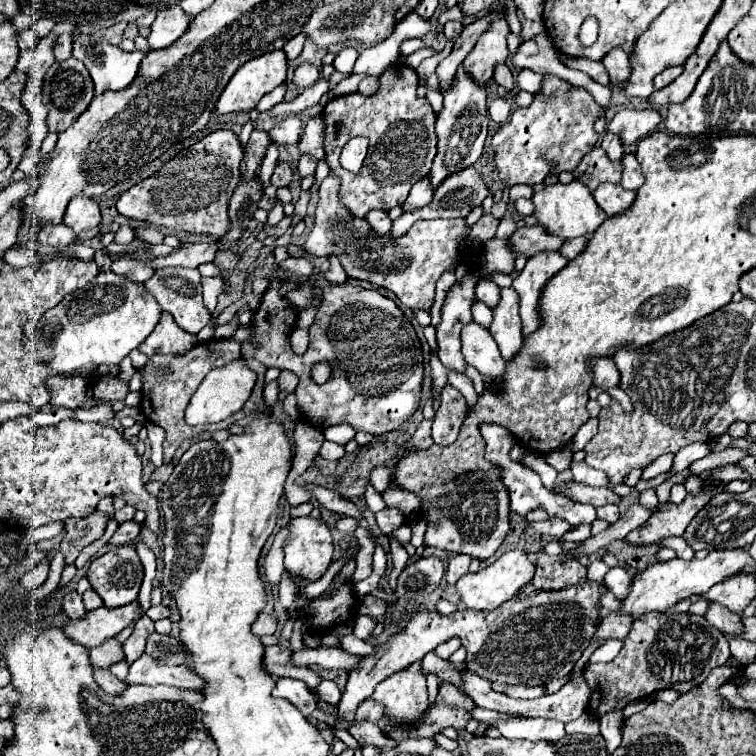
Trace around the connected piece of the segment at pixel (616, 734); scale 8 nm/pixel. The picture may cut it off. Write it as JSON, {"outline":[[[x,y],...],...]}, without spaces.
{"outline":[[[611,711],[605,717],[601,717],[601,735],[607,741],[607,753],[611,755],[619,745],[621,745],[621,731],[619,731],[619,723],[623,719],[621,711]]]}

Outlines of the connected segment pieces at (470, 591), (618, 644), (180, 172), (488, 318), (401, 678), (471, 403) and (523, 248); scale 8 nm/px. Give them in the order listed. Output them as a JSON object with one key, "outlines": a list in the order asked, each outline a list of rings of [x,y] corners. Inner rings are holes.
{"outlines":[[[[507,551],[503,553],[493,565],[481,569],[475,575],[463,575],[457,581],[457,591],[461,595],[463,607],[465,609],[497,609],[499,605],[503,605],[505,601],[509,601],[511,597],[515,597],[523,585],[531,583],[535,575],[535,565],[529,561],[527,553],[523,551]]],[[[615,639],[615,641],[607,641],[603,647],[599,647],[593,655],[591,655],[591,659],[589,659],[589,663],[607,663],[607,661],[611,661],[611,659],[615,659],[615,655],[621,651],[621,647],[623,647],[623,641],[621,639]]],[[[215,131],[199,143],[183,149],[159,169],[159,191],[155,191],[155,175],[121,193],[117,211],[123,217],[165,227],[171,231],[185,231],[195,235],[209,235],[215,239],[227,231],[227,199],[241,175],[243,147],[233,131]]],[[[477,301],[471,307],[473,320],[485,327],[490,328],[492,322],[492,311],[481,301]]],[[[421,661],[401,669],[377,685],[373,699],[385,705],[385,719],[409,723],[419,719],[427,709],[427,685]]],[[[449,371],[449,383],[451,383],[451,387],[455,387],[457,391],[463,393],[463,397],[467,399],[467,407],[475,407],[475,403],[477,403],[477,393],[475,393],[473,383],[471,383],[469,377],[465,377],[465,375],[455,375],[453,371]]],[[[535,225],[535,227],[521,227],[509,239],[511,249],[517,255],[525,253],[527,257],[531,257],[535,253],[541,253],[541,251],[559,251],[563,243],[565,243],[565,239],[547,233],[539,225]]]]}

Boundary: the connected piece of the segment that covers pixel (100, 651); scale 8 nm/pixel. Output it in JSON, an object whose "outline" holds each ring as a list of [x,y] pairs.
{"outline":[[[109,639],[107,643],[91,649],[89,653],[91,653],[91,665],[93,667],[103,667],[103,669],[109,669],[109,665],[125,659],[123,647],[117,643],[117,639]]]}

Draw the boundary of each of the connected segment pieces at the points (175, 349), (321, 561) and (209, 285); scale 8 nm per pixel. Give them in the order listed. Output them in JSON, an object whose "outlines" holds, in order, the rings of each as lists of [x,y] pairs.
{"outlines":[[[[163,313],[159,319],[159,325],[155,331],[145,339],[145,343],[139,345],[139,351],[145,355],[157,355],[157,353],[171,353],[171,355],[185,355],[195,347],[197,335],[191,335],[177,327],[171,313]]],[[[291,519],[291,535],[285,541],[285,569],[307,583],[323,577],[333,557],[333,537],[321,519]]],[[[203,277],[203,303],[209,307],[207,311],[213,313],[217,305],[217,297],[223,291],[223,279],[221,277]]]]}

